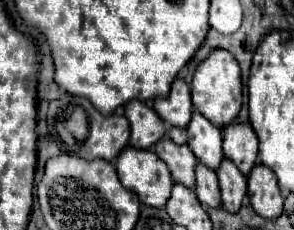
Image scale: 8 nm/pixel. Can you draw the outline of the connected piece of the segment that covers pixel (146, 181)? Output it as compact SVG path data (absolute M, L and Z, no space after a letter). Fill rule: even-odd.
M127 146L115 160L121 184L135 192L139 200L153 208L163 208L173 186L167 164L153 150L137 150Z

